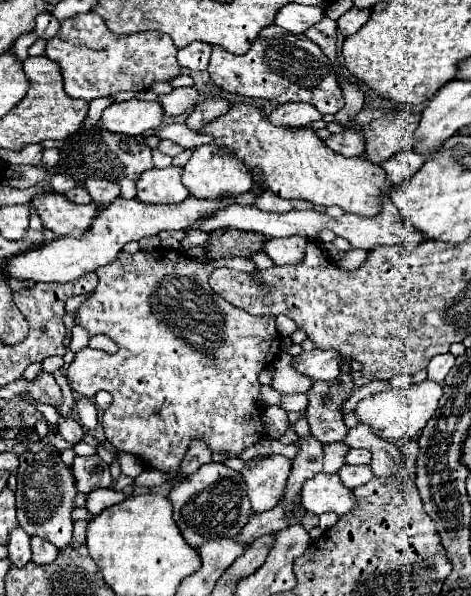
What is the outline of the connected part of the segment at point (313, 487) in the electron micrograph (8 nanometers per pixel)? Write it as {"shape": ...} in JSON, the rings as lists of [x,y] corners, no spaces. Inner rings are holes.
{"shape":[[[320,473],[304,483],[304,509],[314,515],[334,511],[344,515],[356,507],[356,499],[350,489],[346,489],[338,475]]]}

